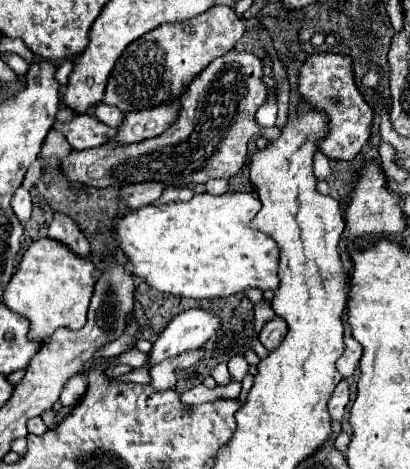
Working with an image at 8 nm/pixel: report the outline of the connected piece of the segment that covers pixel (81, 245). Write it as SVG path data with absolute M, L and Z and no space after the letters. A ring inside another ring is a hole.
M57 213L53 217L53 223L49 225L49 239L55 239L59 243L63 243L67 249L71 249L75 255L79 257L89 257L91 255L91 247L89 241L85 239L85 235L79 231L79 227L73 223L71 217Z

